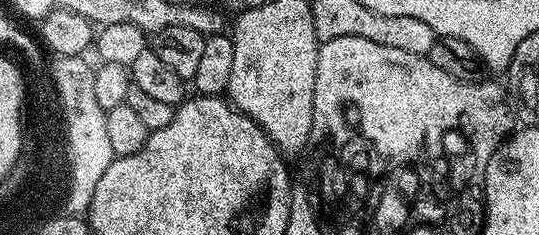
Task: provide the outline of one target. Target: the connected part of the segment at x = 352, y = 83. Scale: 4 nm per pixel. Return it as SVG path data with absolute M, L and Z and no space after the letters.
M336 36L336 40L322 42L318 48L316 60L316 88L314 100L317 109L322 112L336 112L345 106L354 107L358 112L400 112L417 104L426 102L436 104L442 111L440 117L444 124L456 124L466 134L474 137L474 150L479 160L487 162L501 148L502 143L510 137L516 126L516 114L512 102L506 99L508 90L498 82L462 82L459 78L448 76L448 72L440 72L429 57L412 52L400 52L400 48L388 48L384 44L376 44L373 40L364 40L364 36Z

